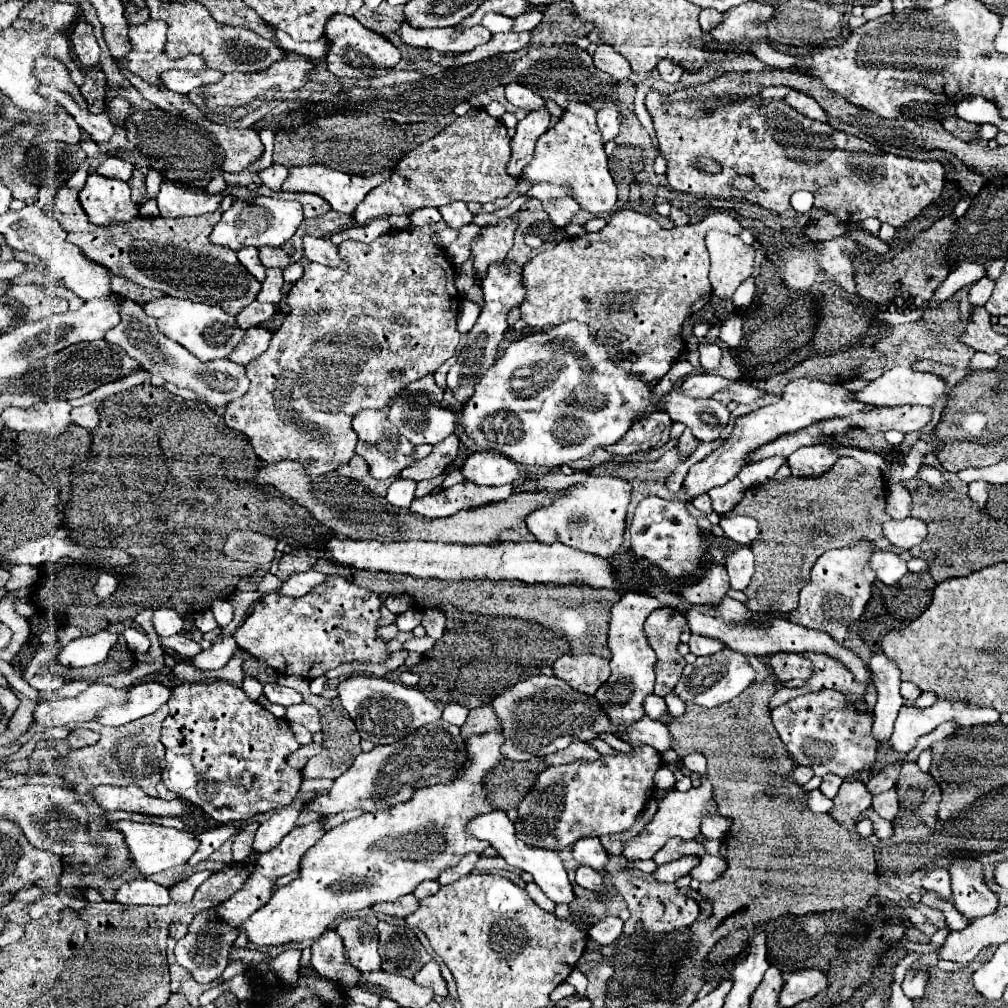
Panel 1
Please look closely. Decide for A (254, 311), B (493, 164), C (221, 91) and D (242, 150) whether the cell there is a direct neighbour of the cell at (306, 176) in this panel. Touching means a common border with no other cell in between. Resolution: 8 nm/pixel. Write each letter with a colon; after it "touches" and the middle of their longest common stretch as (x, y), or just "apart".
A: apart
B: touches (371, 190)
C: apart
D: apart

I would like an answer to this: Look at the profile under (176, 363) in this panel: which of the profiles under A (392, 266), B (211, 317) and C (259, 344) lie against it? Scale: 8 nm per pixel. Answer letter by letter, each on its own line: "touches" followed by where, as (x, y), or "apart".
A: touches (245, 391)
B: touches (175, 341)
C: touches (235, 362)

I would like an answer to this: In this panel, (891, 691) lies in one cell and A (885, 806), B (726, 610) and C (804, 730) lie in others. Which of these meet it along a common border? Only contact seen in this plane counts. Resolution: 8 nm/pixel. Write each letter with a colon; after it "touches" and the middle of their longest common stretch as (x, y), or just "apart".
A: apart
B: touches (869, 672)
C: touches (872, 730)

